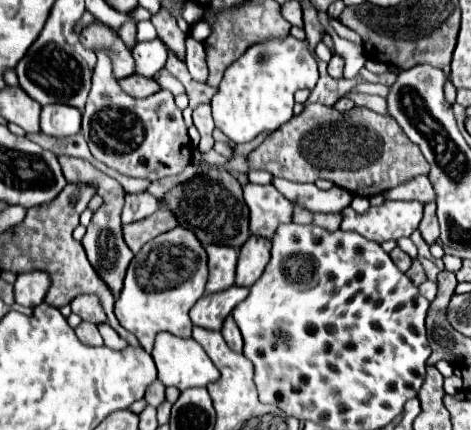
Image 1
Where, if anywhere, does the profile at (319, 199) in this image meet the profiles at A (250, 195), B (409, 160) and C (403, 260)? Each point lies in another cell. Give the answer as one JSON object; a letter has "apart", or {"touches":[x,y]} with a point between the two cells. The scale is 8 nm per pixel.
{"A":{"touches":[280,192]},"B":{"touches":[293,181]},"C":"apart"}

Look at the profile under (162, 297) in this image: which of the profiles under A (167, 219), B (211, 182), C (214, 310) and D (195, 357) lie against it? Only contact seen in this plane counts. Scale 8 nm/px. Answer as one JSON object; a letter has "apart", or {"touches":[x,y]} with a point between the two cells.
{"A":{"touches":[155,236]},"B":{"touches":[193,234]},"C":{"touches":[191,307]},"D":{"touches":[171,334]}}

